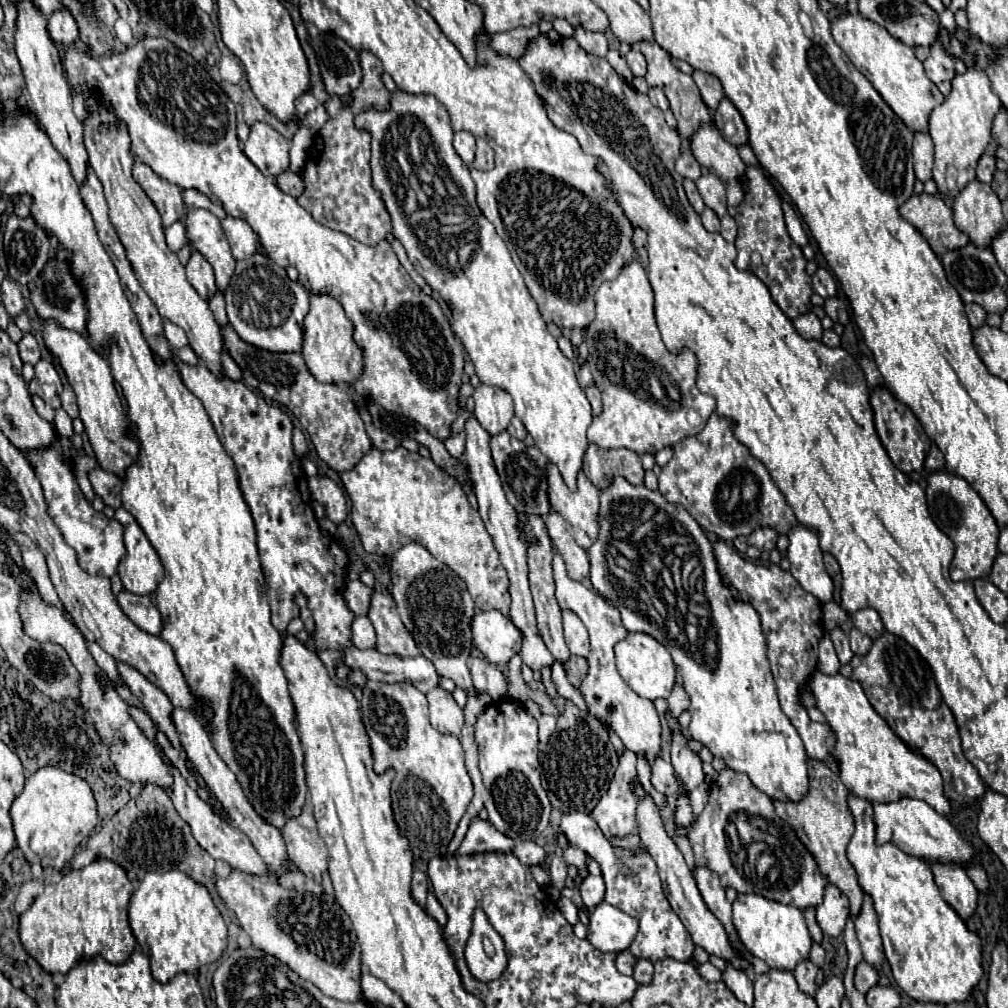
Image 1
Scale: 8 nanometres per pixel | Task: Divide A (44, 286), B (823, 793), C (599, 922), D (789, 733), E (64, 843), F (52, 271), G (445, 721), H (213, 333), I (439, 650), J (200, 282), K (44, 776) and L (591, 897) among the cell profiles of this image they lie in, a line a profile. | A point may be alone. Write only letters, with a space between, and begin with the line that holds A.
A F
B
C
D
E K
G
H
I
J
L

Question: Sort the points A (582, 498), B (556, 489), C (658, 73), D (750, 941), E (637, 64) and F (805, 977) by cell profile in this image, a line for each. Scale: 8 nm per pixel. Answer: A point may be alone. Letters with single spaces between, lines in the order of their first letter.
A B
C
D
E
F

